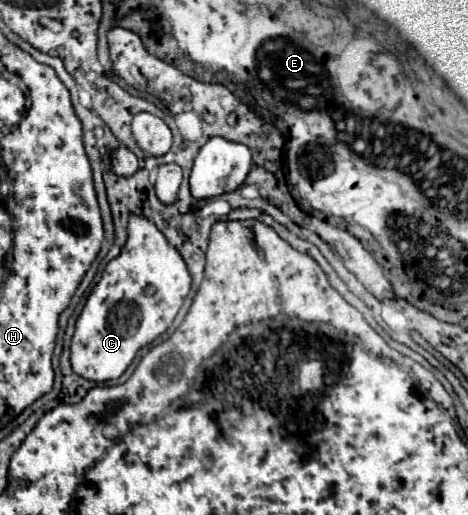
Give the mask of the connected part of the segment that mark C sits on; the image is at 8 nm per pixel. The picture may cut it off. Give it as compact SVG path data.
M131 215L127 235L121 253L107 263L101 281L87 297L71 339L73 371L97 383L121 377L137 351L169 329L191 289L187 263L153 221Z

